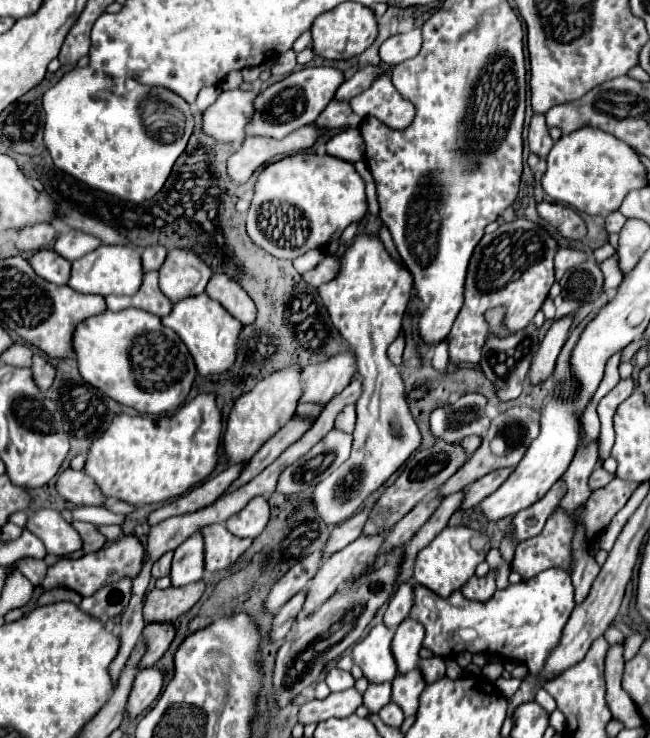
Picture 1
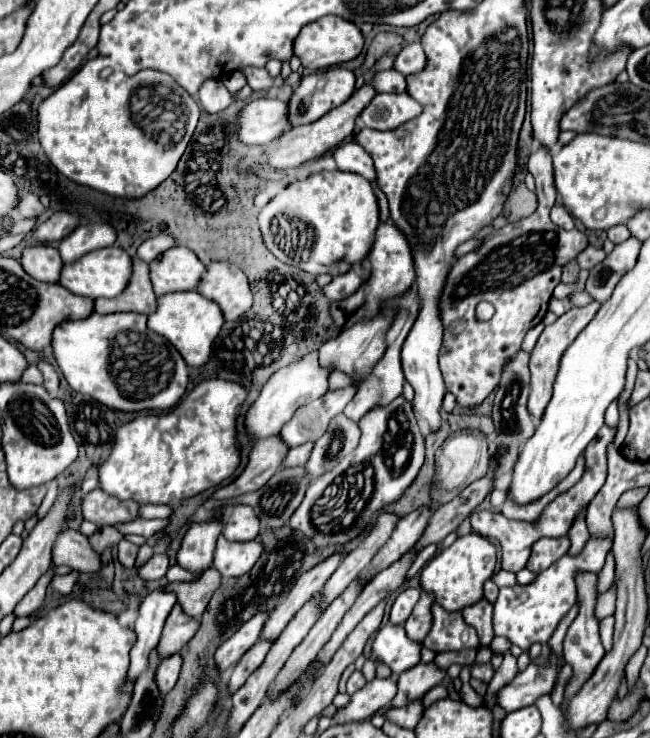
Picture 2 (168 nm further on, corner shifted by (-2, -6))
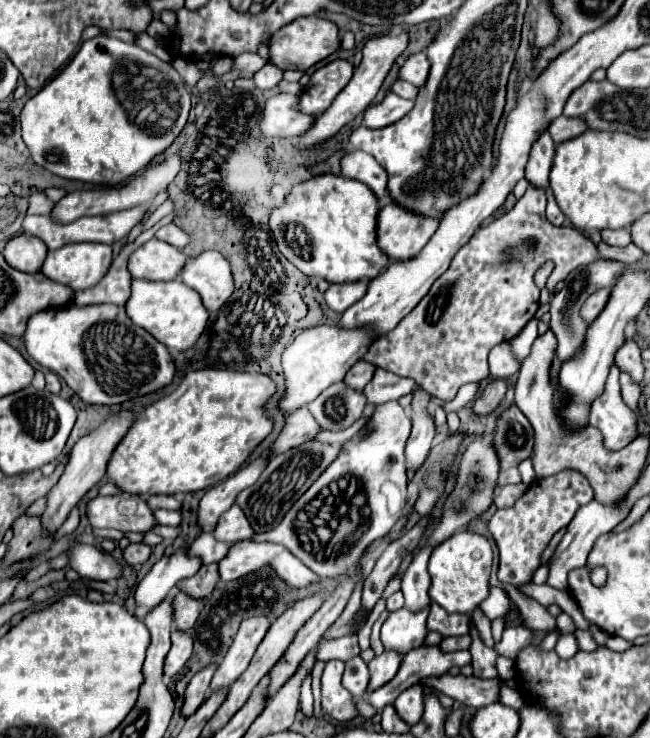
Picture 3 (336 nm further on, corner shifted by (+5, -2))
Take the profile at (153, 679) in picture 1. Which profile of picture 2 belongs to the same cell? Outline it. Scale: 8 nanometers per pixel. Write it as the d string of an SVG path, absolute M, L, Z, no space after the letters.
M173 654L171 658L163 658L161 664L159 664L159 670L155 674L155 682L159 686L159 690L163 690L163 694L171 692L177 678L179 678L179 672L181 672L181 654Z

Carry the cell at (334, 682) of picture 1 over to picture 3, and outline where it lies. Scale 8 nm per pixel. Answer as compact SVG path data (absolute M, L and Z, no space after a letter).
M356 656L352 660L346 662L346 670L344 670L344 678L342 678L342 686L352 692L354 696L362 696L366 686L368 686L368 666L366 662Z

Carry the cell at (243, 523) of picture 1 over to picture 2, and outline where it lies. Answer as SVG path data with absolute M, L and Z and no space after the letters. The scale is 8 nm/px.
M233 506L225 518L223 536L227 540L255 540L259 534L259 520L249 506Z

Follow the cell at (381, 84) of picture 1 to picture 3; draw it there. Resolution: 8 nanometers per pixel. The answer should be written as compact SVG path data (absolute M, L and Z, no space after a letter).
M386 92L384 100L378 104L372 104L364 110L364 126L366 128L384 128L396 120L400 120L404 114L412 110L414 102L408 102L406 98L400 98L392 92Z

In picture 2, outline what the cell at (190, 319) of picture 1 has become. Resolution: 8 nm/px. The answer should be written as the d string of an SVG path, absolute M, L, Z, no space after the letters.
M195 290L157 296L157 310L147 316L147 326L153 332L167 338L179 350L179 354L183 356L187 366L193 366L193 368L199 368L209 360L211 346L213 346L215 336L219 334L223 322L225 320L223 320L219 306L215 306L215 302L211 302L209 298L203 298Z

